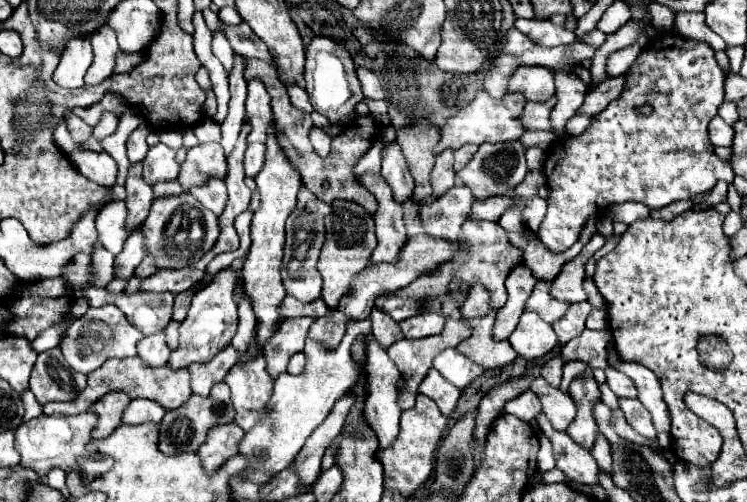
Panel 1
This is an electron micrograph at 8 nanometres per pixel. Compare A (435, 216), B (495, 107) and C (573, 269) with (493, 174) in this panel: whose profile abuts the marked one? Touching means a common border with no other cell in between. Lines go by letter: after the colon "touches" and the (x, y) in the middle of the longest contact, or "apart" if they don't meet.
A: touches (469, 189)
B: touches (498, 142)
C: apart

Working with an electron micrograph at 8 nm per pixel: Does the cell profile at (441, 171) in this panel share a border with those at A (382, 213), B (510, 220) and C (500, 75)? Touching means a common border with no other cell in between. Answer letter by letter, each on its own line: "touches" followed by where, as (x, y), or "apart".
A: apart
B: apart
C: apart

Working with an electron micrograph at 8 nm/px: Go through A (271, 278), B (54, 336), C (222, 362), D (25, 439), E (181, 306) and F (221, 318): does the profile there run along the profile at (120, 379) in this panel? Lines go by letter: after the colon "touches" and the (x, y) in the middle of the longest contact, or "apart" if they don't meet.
A: apart
B: apart
C: touches (189, 380)
D: touches (64, 413)
E: apart
F: touches (175, 370)

